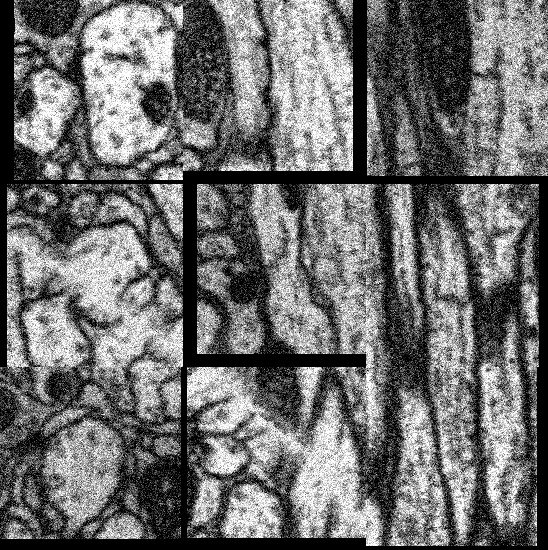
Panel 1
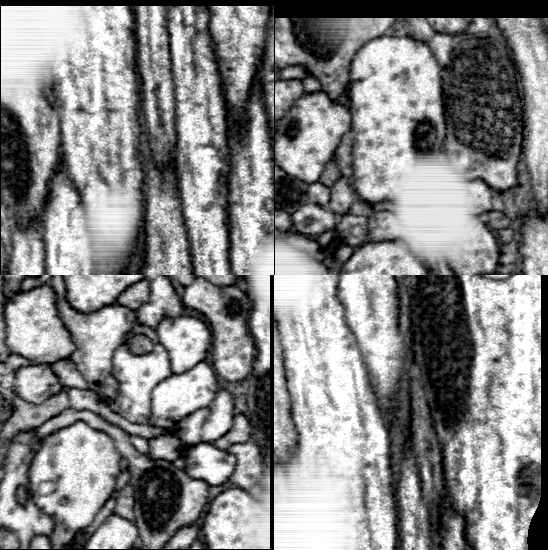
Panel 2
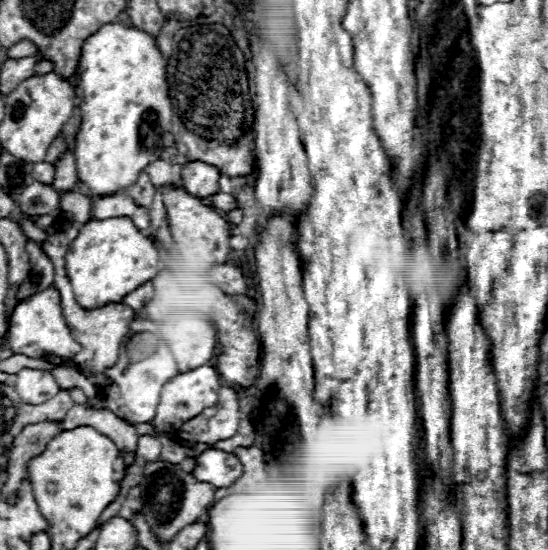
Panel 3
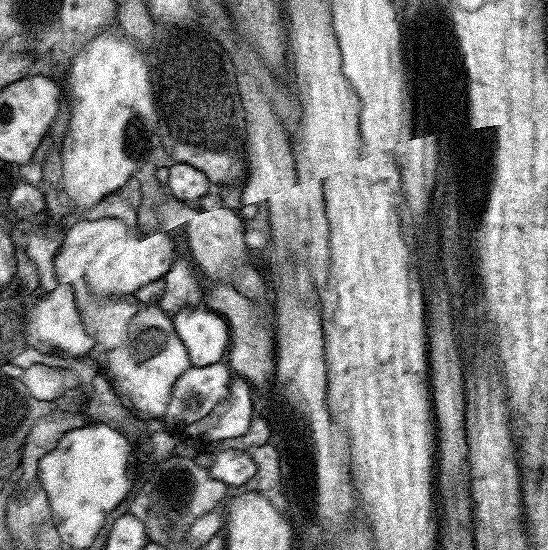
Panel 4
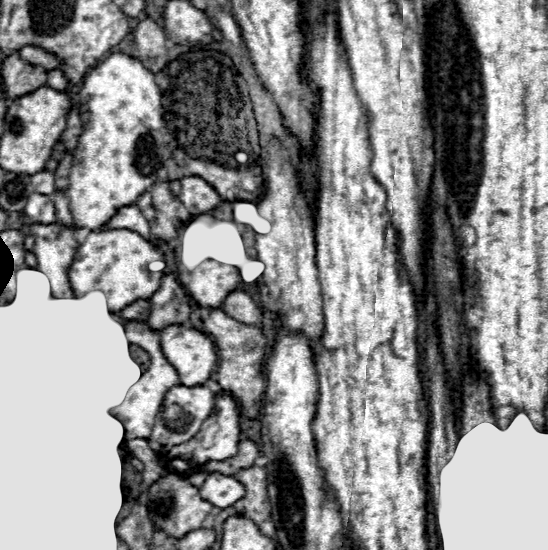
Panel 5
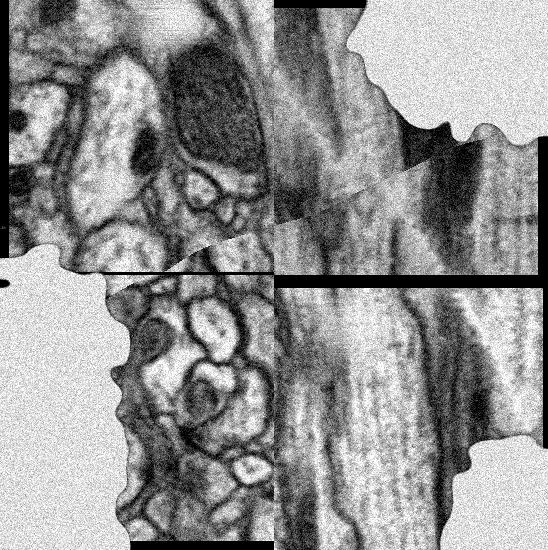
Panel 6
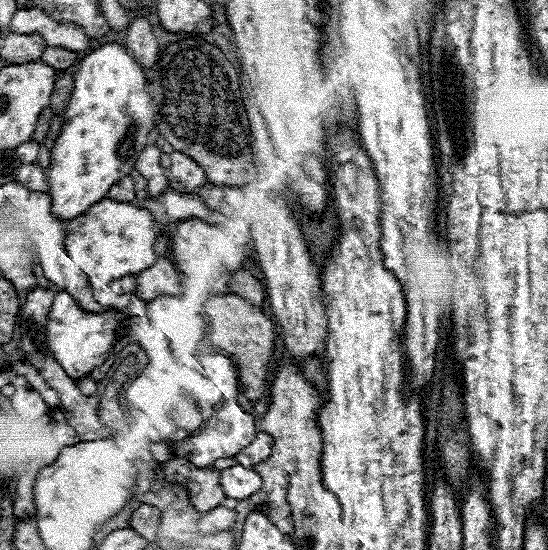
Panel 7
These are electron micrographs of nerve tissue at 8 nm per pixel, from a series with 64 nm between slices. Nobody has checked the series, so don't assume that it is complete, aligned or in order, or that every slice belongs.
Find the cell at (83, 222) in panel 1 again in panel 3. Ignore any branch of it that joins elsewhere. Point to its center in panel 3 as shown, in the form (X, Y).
(77, 208)

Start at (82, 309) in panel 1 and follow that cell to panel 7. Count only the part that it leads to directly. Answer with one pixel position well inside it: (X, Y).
(112, 240)

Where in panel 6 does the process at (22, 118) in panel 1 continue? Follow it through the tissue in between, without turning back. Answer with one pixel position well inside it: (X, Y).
(35, 113)

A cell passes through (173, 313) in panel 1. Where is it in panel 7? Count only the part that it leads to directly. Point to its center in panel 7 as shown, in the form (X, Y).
(163, 279)

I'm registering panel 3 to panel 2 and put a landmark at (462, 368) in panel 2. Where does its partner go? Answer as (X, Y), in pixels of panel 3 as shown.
(469, 93)

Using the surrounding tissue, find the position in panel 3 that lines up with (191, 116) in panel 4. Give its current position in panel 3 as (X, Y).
(203, 112)

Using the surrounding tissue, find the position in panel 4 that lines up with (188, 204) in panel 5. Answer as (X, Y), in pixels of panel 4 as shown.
(177, 191)

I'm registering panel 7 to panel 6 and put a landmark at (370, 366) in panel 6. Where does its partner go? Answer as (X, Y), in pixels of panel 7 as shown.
(352, 335)

